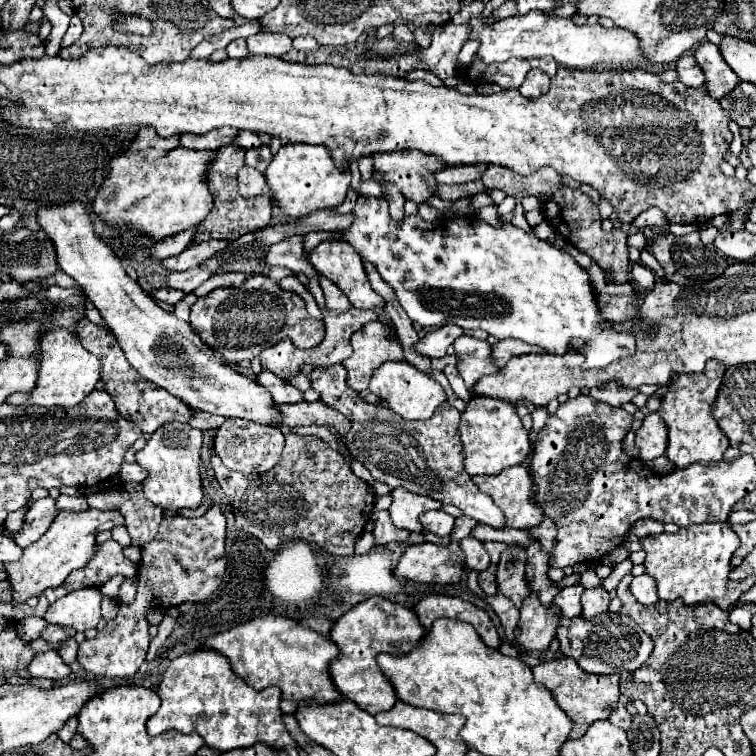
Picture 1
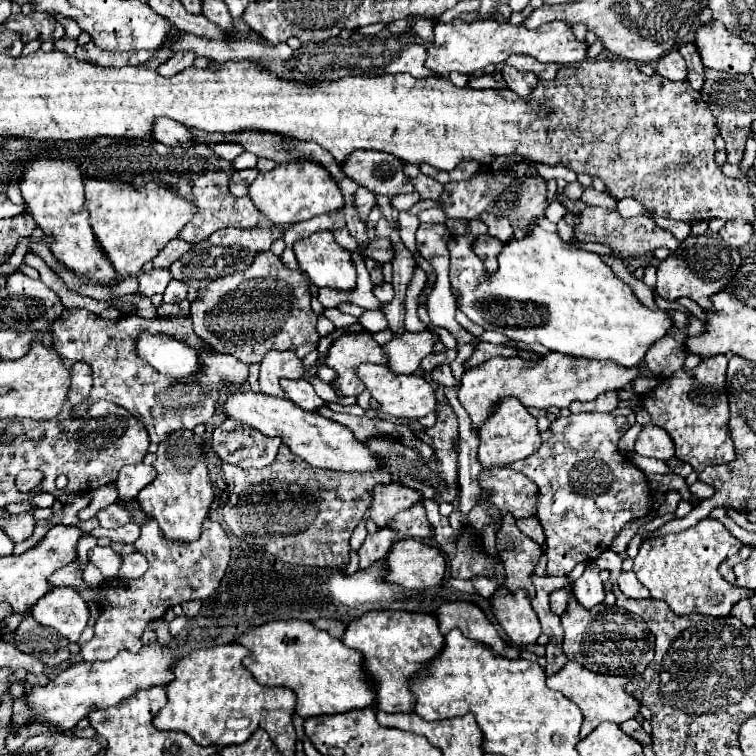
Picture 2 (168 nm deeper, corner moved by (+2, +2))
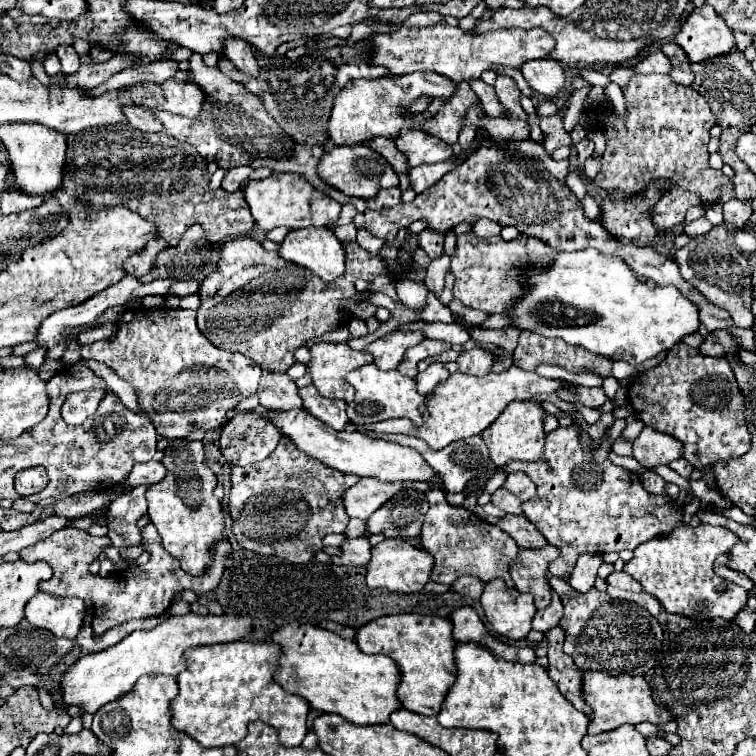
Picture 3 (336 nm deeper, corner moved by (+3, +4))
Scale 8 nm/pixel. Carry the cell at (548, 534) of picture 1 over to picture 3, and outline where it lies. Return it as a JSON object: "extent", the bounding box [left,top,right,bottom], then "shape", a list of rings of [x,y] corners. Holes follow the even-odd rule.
{"extent":[496,514,546,548],"shape":[[[506,514],[502,520],[496,520],[498,528],[510,534],[518,546],[522,548],[542,548],[546,546],[546,538],[540,530],[524,516],[524,514]]]}

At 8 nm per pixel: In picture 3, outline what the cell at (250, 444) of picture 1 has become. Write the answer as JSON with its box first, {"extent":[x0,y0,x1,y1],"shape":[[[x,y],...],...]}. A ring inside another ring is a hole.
{"extent":[220,412,280,466],"shape":[[[240,412],[222,426],[220,452],[228,464],[248,466],[268,458],[280,436],[280,430],[270,420],[264,420],[256,412]]]}

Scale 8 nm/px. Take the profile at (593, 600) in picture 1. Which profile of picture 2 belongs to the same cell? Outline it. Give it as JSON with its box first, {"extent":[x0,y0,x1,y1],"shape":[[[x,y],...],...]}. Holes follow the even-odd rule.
{"extent":[571,562,605,608],"shape":[[[589,562],[583,576],[573,582],[571,590],[573,590],[573,596],[579,600],[579,604],[585,608],[593,608],[601,604],[605,598],[605,590],[599,578],[599,566],[595,562]]]}

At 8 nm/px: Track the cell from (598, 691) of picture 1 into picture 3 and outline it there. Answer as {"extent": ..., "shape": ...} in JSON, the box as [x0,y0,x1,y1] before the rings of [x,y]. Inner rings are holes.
{"extent":[582,670,672,734],"shape":[[[582,670],[582,696],[592,708],[592,720],[588,734],[600,734],[614,730],[622,724],[640,724],[640,722],[670,722],[672,714],[654,704],[650,688],[642,676],[606,676],[596,670]]]}

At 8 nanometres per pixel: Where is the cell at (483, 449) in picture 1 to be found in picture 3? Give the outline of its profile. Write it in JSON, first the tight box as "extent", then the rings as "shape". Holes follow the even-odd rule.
{"extent":[482,400,546,466],"shape":[[[516,400],[516,402],[512,402],[512,404],[482,432],[482,440],[484,440],[486,446],[488,446],[490,460],[492,460],[496,466],[506,464],[508,460],[528,460],[528,462],[540,460],[540,456],[542,456],[542,452],[544,452],[544,438],[546,438],[546,434],[544,434],[544,430],[542,430],[544,418],[546,418],[546,412],[542,410],[540,404],[530,402],[530,400]]]}

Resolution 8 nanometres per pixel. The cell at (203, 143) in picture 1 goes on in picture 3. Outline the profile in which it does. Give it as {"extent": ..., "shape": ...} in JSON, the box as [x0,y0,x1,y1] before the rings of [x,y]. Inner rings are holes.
{"extent":[124,108,164,132],"shape":[[[124,108],[124,114],[128,116],[128,124],[142,132],[162,132],[164,130],[162,122],[144,108]]]}

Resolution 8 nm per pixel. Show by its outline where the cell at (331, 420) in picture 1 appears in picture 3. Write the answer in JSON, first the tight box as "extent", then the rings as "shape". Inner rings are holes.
{"extent":[354,426,494,492],"shape":[[[354,426],[358,432],[370,436],[370,438],[380,438],[380,440],[388,440],[388,442],[394,442],[394,444],[400,444],[400,446],[408,446],[408,448],[414,448],[416,452],[422,454],[422,458],[432,466],[432,470],[438,474],[440,482],[444,484],[444,488],[448,492],[464,492],[464,486],[474,478],[474,480],[482,480],[482,478],[488,478],[490,472],[494,470],[494,464],[492,460],[488,460],[488,450],[484,448],[484,442],[480,436],[470,436],[468,440],[458,440],[456,444],[448,444],[448,448],[442,448],[442,450],[430,450],[428,444],[424,444],[424,440],[420,438],[412,438],[412,436],[404,436],[404,434],[376,434],[376,432],[370,432],[366,430],[364,426]]]}

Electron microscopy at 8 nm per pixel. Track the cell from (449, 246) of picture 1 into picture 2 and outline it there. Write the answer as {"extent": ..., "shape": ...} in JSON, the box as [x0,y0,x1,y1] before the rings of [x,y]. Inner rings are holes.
{"extent":[449,220,673,368],"shape":[[[473,220],[469,222],[467,236],[453,236],[449,240],[451,286],[461,292],[457,306],[461,312],[465,312],[465,316],[471,322],[479,324],[483,330],[495,330],[511,340],[525,344],[539,342],[547,350],[555,350],[567,356],[613,360],[621,366],[631,368],[641,364],[649,346],[661,340],[673,326],[673,318],[669,312],[651,310],[645,304],[641,304],[631,286],[627,286],[621,278],[617,278],[599,254],[579,250],[573,244],[561,240],[559,234],[545,232],[539,226],[535,226],[533,232],[521,240],[509,238],[509,242],[501,250],[497,274],[489,276],[483,268],[483,262],[473,252],[473,242],[485,232],[487,226],[481,220]]]}

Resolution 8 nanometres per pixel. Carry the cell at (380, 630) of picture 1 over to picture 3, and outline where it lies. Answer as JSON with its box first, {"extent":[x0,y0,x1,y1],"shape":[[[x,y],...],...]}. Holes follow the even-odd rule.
{"extent":[356,614,456,716],"shape":[[[396,614],[382,616],[364,624],[356,632],[356,644],[364,654],[386,654],[400,668],[400,686],[396,698],[400,704],[422,716],[436,716],[444,694],[454,684],[456,666],[452,652],[456,642],[452,640],[452,622],[440,616],[424,614]]]}

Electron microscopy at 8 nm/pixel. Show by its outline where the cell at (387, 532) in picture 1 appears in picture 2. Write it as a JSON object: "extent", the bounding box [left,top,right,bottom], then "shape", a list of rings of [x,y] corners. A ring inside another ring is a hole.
{"extent":[357,528,397,570],"shape":[[[381,528],[377,534],[367,534],[363,546],[357,550],[359,570],[371,566],[377,560],[383,560],[395,540],[397,540],[397,534],[393,530],[387,530],[387,528]]]}

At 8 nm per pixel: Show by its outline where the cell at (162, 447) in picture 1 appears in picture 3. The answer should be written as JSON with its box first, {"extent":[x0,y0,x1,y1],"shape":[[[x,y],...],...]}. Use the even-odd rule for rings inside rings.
{"extent":[148,438,224,576],"shape":[[[178,438],[162,458],[166,468],[164,480],[148,486],[148,516],[158,528],[162,546],[180,562],[180,566],[198,576],[210,564],[210,548],[224,530],[224,514],[220,500],[212,494],[216,486],[214,472],[204,462],[204,444],[200,440]]]}

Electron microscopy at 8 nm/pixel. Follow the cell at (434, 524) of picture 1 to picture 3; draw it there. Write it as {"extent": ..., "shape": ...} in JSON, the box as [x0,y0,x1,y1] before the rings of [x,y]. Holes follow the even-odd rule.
{"extent":[368,488,428,540],"shape":[[[406,488],[396,496],[396,500],[384,504],[368,520],[368,532],[382,532],[386,538],[412,540],[420,536],[424,514],[428,512],[428,502],[422,492]]]}

